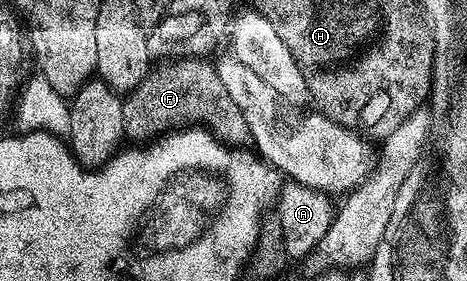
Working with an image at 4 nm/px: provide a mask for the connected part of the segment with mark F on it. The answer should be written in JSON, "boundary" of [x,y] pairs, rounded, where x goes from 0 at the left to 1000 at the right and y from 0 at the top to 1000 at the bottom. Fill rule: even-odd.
{"boundary":[[[381,206],[321,246],[304,292],[263,349],[268,491],[285,512],[317,512],[373,463],[437,456],[467,505],[516,527],[535,502],[529,427],[512,399],[495,327],[469,285],[463,231],[439,206]]]}

